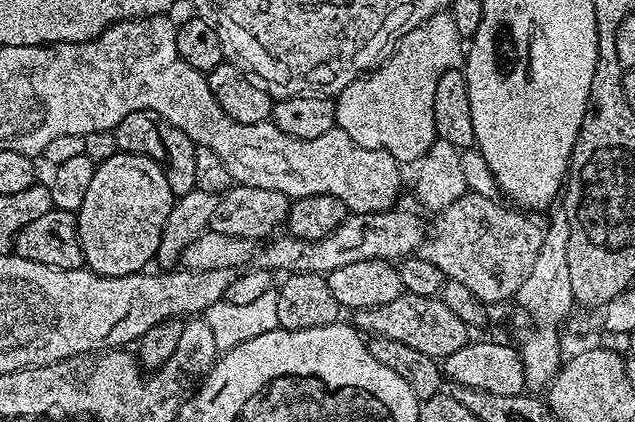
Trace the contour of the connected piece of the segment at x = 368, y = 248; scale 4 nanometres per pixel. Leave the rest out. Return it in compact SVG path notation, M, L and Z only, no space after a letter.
M390 209L375 213L359 213L358 215L350 213L334 231L327 233L327 237L319 237L319 241L303 241L296 239L294 235L282 234L282 239L274 238L260 248L260 266L274 273L325 275L335 269L340 269L343 265L352 265L355 261L408 259L427 238L427 227L421 224L419 216L412 215L409 211L397 210Z

